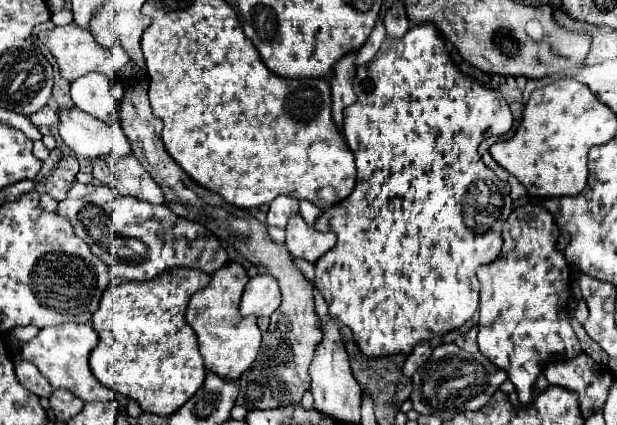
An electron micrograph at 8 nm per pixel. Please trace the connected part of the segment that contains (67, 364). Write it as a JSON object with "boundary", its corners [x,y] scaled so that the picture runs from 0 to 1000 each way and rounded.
{"boundary":[[[104,760],[104,765],[65,774],[65,784],[55,798],[49,798],[36,812],[36,840],[45,845],[49,854],[55,854],[88,915],[104,911],[136,944],[149,944],[149,939],[178,944],[178,939],[185,939],[185,920],[169,911],[149,882],[149,873],[143,864],[143,835],[156,816],[156,807],[159,807],[159,784],[149,774],[149,765]]]}

